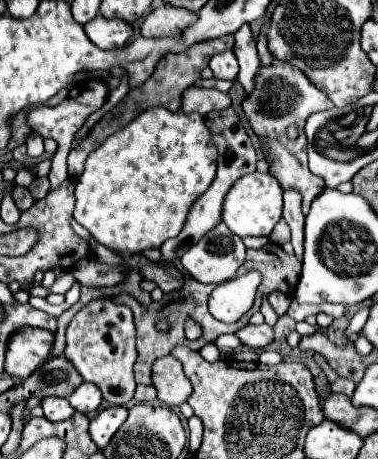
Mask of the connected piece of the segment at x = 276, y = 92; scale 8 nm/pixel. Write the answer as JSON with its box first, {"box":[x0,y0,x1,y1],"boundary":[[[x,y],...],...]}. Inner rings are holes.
{"box":[241,56,333,214],"boundary":[[[273,56],[269,66],[259,66],[259,72],[253,80],[253,92],[245,94],[241,106],[253,132],[259,136],[261,150],[271,158],[271,174],[281,182],[285,190],[297,190],[303,196],[303,214],[307,214],[313,198],[323,192],[325,184],[307,168],[307,138],[303,134],[303,126],[313,112],[329,110],[333,108],[333,102],[305,74],[301,74],[299,68]],[[289,124],[299,126],[299,138],[295,142],[287,140],[285,130]]]}

